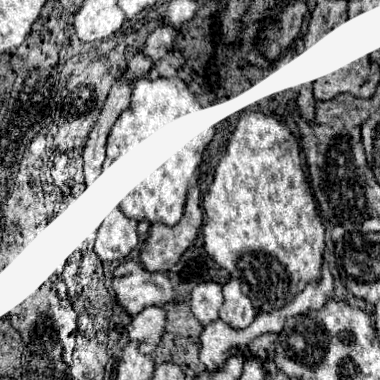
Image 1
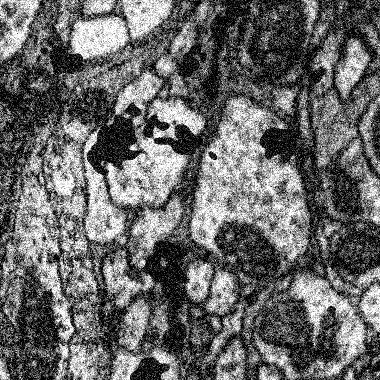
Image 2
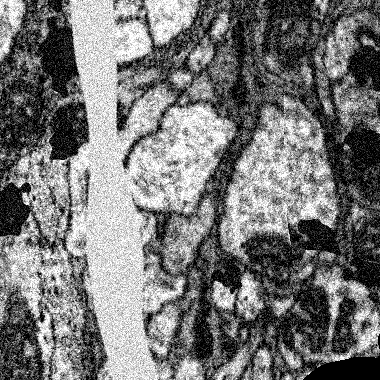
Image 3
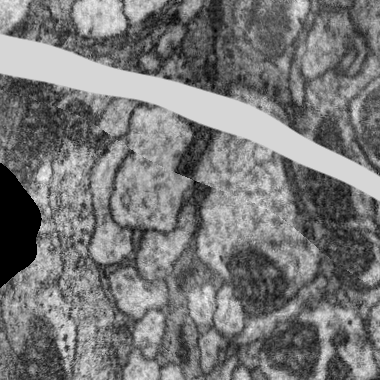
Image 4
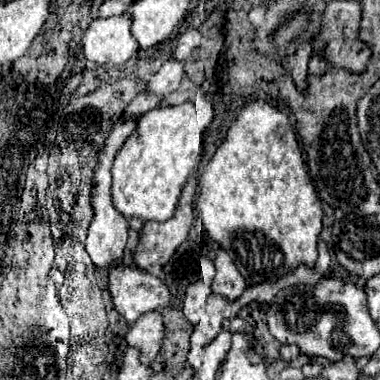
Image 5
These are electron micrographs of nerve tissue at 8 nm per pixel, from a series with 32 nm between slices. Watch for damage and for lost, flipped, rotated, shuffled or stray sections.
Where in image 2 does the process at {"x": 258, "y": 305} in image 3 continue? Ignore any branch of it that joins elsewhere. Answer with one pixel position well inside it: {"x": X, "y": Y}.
{"x": 225, "y": 290}

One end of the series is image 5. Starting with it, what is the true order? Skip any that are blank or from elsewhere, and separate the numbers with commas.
5, 1, 4, 3, 2

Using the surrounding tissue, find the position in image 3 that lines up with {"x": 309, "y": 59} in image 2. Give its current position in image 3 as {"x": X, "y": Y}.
{"x": 322, "y": 47}

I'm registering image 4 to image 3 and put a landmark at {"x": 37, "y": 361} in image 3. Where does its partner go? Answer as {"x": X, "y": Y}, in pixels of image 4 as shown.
{"x": 58, "y": 370}

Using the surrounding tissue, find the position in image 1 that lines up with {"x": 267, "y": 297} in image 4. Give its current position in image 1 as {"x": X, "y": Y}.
{"x": 274, "y": 290}

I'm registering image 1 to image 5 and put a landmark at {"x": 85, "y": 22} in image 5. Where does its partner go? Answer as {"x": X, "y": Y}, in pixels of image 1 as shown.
{"x": 80, "y": 0}

